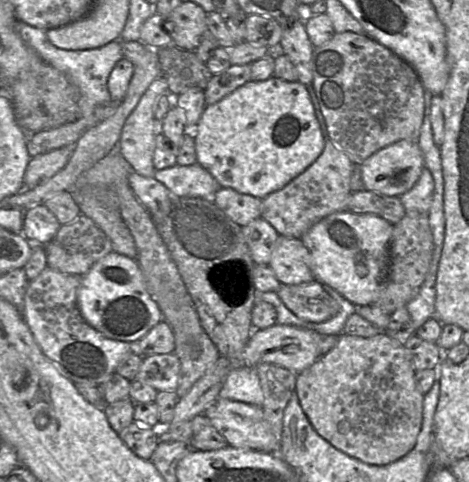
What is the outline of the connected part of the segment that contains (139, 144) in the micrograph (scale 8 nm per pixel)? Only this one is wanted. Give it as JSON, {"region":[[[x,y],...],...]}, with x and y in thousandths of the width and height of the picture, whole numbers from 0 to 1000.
{"region":[[[339,160],[328,166],[299,203],[286,228],[269,247],[258,272],[249,307],[277,342],[279,355],[301,365],[326,369],[333,355],[324,336],[328,293],[330,282],[345,274],[341,272],[343,251],[333,251],[326,243],[326,216],[339,199],[354,193],[358,193],[356,174],[350,164]]]}

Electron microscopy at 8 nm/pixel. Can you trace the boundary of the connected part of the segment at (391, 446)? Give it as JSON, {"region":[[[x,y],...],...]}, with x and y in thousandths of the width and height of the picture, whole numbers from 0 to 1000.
{"region":[[[727,691],[701,730],[635,776],[629,811],[648,857],[684,907],[772,959],[823,965],[883,927],[898,890],[904,820],[889,807],[885,772],[872,726],[849,705],[819,691],[793,699]]]}

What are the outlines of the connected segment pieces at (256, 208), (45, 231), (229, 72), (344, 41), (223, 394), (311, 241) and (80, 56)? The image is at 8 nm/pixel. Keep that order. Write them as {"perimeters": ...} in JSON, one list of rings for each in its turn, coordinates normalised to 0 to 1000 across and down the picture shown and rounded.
{"perimeters":[[[[467,388],[450,409],[454,421],[497,461],[522,469],[557,446],[557,413]]],[[[96,423],[72,425],[53,436],[49,490],[98,508],[130,471],[117,446]]],[[[535,133],[493,135],[448,164],[435,185],[439,218],[450,218],[535,166]]],[[[753,66],[712,68],[710,77],[691,89],[689,93],[670,100],[665,114],[665,156],[667,156],[667,180],[684,237],[691,245],[695,268],[704,290],[727,309],[742,328],[763,342],[772,342],[774,336],[795,322],[800,315],[821,307],[853,290],[872,290],[889,295],[896,268],[902,255],[904,243],[904,180],[902,174],[876,135],[872,135],[857,120],[846,116],[834,104],[787,77],[780,68],[759,71]]],[[[546,761],[493,768],[480,784],[467,824],[557,844],[563,822]]],[[[748,438],[716,440],[672,463],[640,494],[657,523],[657,554],[670,581],[706,593],[753,631],[791,633],[797,629],[810,608],[810,589],[829,562],[829,512],[838,469],[808,446],[759,444]]],[[[41,44],[34,46],[32,58],[45,81],[64,102],[75,106],[96,131],[132,149],[164,183],[168,191],[171,241],[190,239],[211,218],[237,214],[228,178],[230,162],[247,131],[264,118],[254,83],[198,102],[136,104],[109,91],[94,62]]]]}

